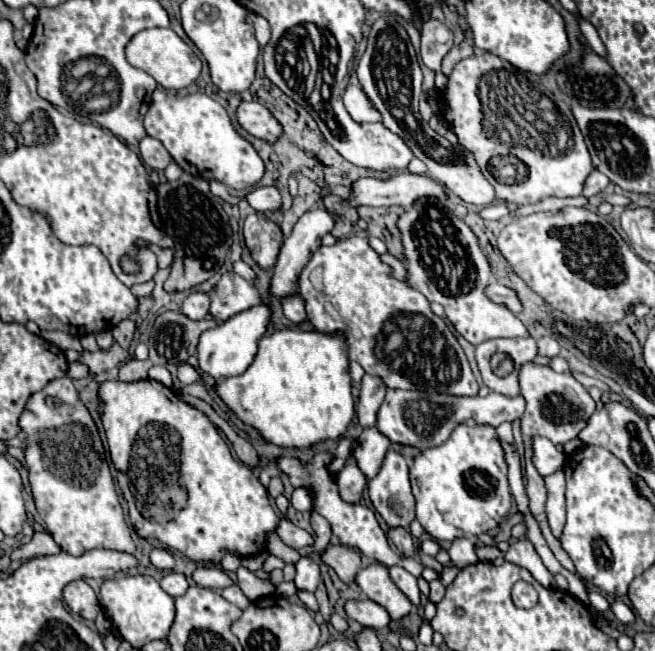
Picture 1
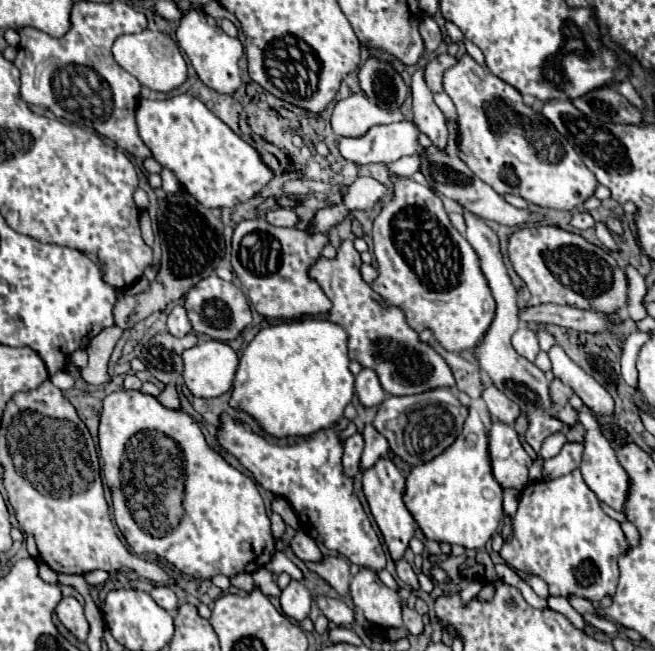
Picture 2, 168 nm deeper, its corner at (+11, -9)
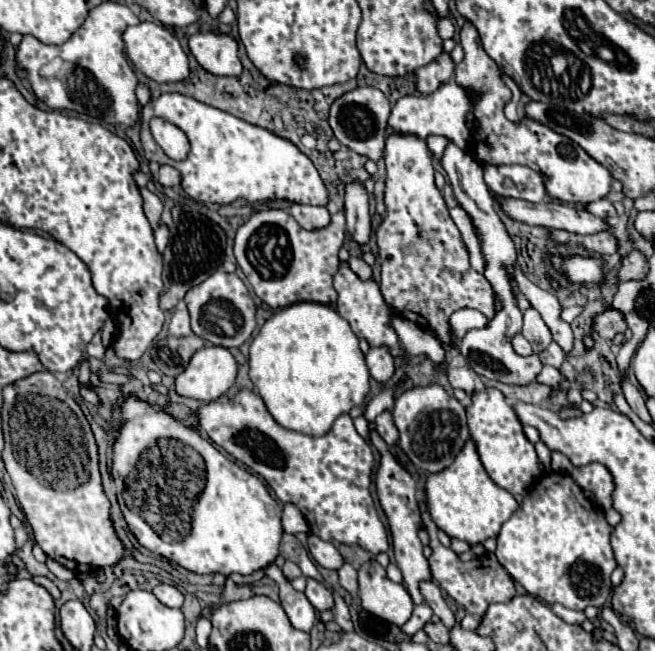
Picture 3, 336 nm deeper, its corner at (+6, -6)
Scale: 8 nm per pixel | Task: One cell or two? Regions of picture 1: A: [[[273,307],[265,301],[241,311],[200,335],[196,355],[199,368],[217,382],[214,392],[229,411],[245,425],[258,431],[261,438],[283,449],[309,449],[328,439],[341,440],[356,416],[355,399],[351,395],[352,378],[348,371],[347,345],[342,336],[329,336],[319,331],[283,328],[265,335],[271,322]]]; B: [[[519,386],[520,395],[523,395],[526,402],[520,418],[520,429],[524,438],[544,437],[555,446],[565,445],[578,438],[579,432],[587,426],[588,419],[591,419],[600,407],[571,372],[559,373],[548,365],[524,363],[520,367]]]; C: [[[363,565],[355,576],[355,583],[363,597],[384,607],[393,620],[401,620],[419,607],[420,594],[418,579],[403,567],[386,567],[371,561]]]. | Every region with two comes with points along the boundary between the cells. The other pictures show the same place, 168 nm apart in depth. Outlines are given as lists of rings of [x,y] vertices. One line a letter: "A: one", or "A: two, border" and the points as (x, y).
A: two, border (264, 333), (258, 339), (254, 358), (245, 370), (239, 374), (227, 376), (217, 381)
B: one
C: two, border (388, 567), (387, 572), (392, 582), (415, 607)

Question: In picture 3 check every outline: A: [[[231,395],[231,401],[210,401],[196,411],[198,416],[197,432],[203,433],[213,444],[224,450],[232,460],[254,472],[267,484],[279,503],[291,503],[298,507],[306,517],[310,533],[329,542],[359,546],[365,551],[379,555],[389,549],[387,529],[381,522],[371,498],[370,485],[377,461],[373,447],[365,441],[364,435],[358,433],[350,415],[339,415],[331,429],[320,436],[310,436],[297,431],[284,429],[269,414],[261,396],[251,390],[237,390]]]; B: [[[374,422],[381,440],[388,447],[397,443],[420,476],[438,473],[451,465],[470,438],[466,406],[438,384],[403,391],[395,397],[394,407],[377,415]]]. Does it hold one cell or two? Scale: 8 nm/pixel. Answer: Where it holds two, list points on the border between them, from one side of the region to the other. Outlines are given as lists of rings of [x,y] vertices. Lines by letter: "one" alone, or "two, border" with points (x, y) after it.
A: one
B: two, border (390, 411), (394, 426), (398, 432), (397, 442)

